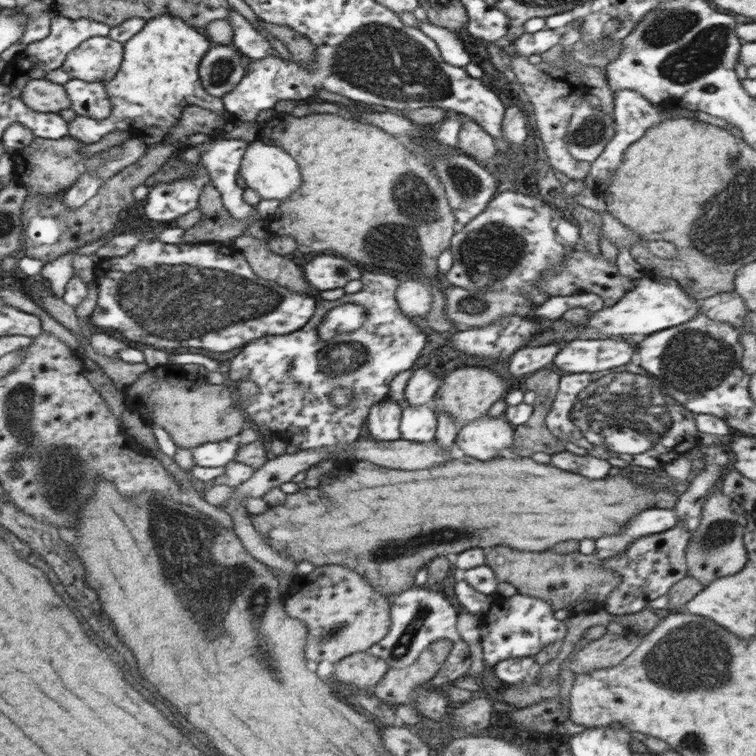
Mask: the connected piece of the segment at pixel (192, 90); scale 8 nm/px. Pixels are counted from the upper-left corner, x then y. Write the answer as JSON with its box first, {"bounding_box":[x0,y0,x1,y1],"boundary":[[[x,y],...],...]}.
{"bounding_box":[68,14,228,144],"boundary":[[[160,14],[147,19],[142,31],[123,44],[120,71],[112,80],[103,82],[112,104],[110,116],[95,120],[78,115],[69,122],[68,135],[82,143],[94,144],[113,130],[138,128],[144,131],[151,125],[160,127],[168,135],[180,121],[186,106],[228,114],[221,98],[207,94],[198,78],[198,64],[211,46],[208,36],[201,29],[186,23],[182,17]]]}

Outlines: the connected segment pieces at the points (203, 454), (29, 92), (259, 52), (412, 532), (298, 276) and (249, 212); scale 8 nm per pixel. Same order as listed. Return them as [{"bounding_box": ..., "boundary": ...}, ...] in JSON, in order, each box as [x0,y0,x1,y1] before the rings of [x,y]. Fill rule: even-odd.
[{"bounding_box":[192,439,240,468],"boundary":[[[226,439],[220,442],[207,442],[192,448],[193,459],[196,466],[206,468],[224,467],[228,462],[234,461],[240,444]]]},{"bounding_box":[21,78,71,113],"boundary":[[[46,78],[26,82],[26,86],[22,88],[21,99],[27,106],[37,111],[58,113],[60,110],[71,108],[65,86]]]},{"bounding_box":[226,10,277,61],"boundary":[[[230,10],[230,16],[226,18],[226,21],[232,25],[234,32],[232,45],[240,53],[244,53],[246,57],[260,61],[277,54],[277,51],[272,48],[272,44],[260,32],[257,32],[252,27],[252,24],[236,10]]]},{"bounding_box":[256,455,679,595],"boundary":[[[464,455],[462,460],[452,459],[438,465],[438,468],[430,468],[428,482],[426,482],[426,476],[422,478],[422,472],[426,474],[424,469],[410,472],[410,470],[384,468],[370,461],[358,461],[358,464],[346,468],[344,474],[324,477],[322,506],[320,506],[320,487],[301,487],[300,491],[287,495],[283,504],[269,505],[268,509],[258,514],[256,531],[263,534],[262,537],[272,549],[292,557],[294,562],[308,560],[316,567],[331,564],[346,565],[361,576],[365,576],[367,582],[376,591],[391,595],[406,591],[408,587],[415,584],[420,568],[440,554],[450,554],[450,552],[458,554],[474,546],[488,548],[498,544],[510,544],[516,550],[540,552],[564,540],[580,542],[584,538],[590,538],[596,541],[598,534],[602,536],[620,534],[628,526],[628,520],[630,520],[628,516],[636,516],[654,506],[673,509],[679,498],[679,493],[668,492],[668,490],[650,492],[644,484],[636,484],[624,476],[612,476],[606,480],[588,480],[580,474],[570,474],[556,466],[538,464],[532,458],[524,457],[516,460],[504,460],[498,457],[482,462]],[[426,492],[428,492],[428,502],[422,502],[422,494],[426,496]]]},{"bounding_box":[233,234,319,294],"boundary":[[[242,234],[233,241],[236,250],[244,254],[254,274],[260,278],[272,280],[296,294],[319,294],[319,290],[306,280],[303,268],[268,250],[268,240],[258,240],[254,236]]]},{"bounding_box":[188,134,255,220],"boundary":[[[192,134],[188,138],[188,147],[198,148],[200,150],[201,161],[208,169],[211,182],[216,186],[222,196],[222,202],[226,210],[236,218],[236,220],[246,220],[254,216],[255,206],[246,203],[243,199],[243,188],[236,183],[236,175],[241,166],[242,156],[249,142],[244,139],[224,139],[220,137],[208,137],[206,134]]]}]

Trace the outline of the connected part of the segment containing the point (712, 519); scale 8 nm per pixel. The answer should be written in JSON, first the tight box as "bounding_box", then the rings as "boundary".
{"bounding_box":[686,489,748,586],"boundary":[[[722,489],[716,490],[706,499],[699,528],[686,550],[687,576],[702,582],[704,586],[708,586],[714,580],[736,575],[748,562],[748,553],[743,542],[746,528],[737,522],[738,516],[730,507],[731,502],[730,496]]]}

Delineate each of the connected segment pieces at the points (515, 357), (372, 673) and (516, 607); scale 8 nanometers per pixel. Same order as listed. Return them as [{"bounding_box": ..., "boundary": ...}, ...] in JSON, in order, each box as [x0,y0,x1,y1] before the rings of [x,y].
[{"bounding_box":[508,342,562,378],"boundary":[[[552,342],[544,346],[526,346],[516,350],[516,352],[508,358],[509,373],[516,378],[518,378],[518,376],[525,378],[546,366],[549,362],[552,362],[562,345],[560,342]]]},{"bounding_box":[334,652,389,688],"boundary":[[[362,652],[342,658],[334,676],[342,684],[366,688],[378,684],[389,669],[388,663],[382,658]]]},{"bounding_box":[479,593,568,668],"boundary":[[[518,593],[492,603],[490,610],[480,616],[479,631],[484,664],[494,668],[498,661],[536,656],[543,647],[564,640],[568,627],[554,617],[550,603]]]}]

